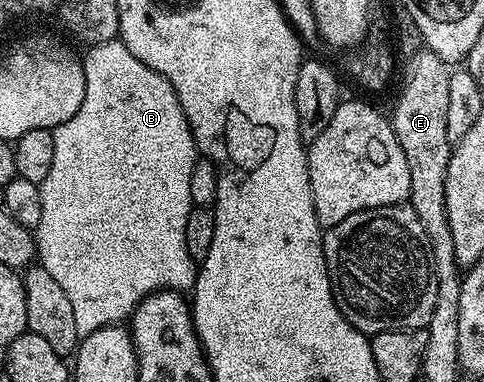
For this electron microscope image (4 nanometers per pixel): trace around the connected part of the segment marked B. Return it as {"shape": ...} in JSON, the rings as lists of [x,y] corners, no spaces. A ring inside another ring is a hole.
{"shape":[[[119,40],[98,42],[90,45],[83,54],[85,67],[85,91],[83,104],[79,104],[79,112],[71,116],[63,124],[59,124],[53,131],[55,140],[55,157],[51,169],[47,172],[47,180],[39,185],[43,200],[43,216],[39,220],[35,231],[35,254],[39,265],[51,272],[55,279],[67,292],[67,300],[71,300],[71,308],[75,315],[75,332],[84,336],[91,332],[99,332],[104,326],[115,326],[124,323],[132,315],[134,308],[140,304],[148,294],[156,290],[175,290],[178,292],[192,291],[197,283],[198,263],[193,261],[191,252],[187,252],[187,216],[193,211],[191,198],[191,172],[199,159],[199,151],[193,133],[189,127],[187,116],[175,96],[175,88],[155,68],[147,68],[139,56],[131,56],[131,48],[127,48]]]}

